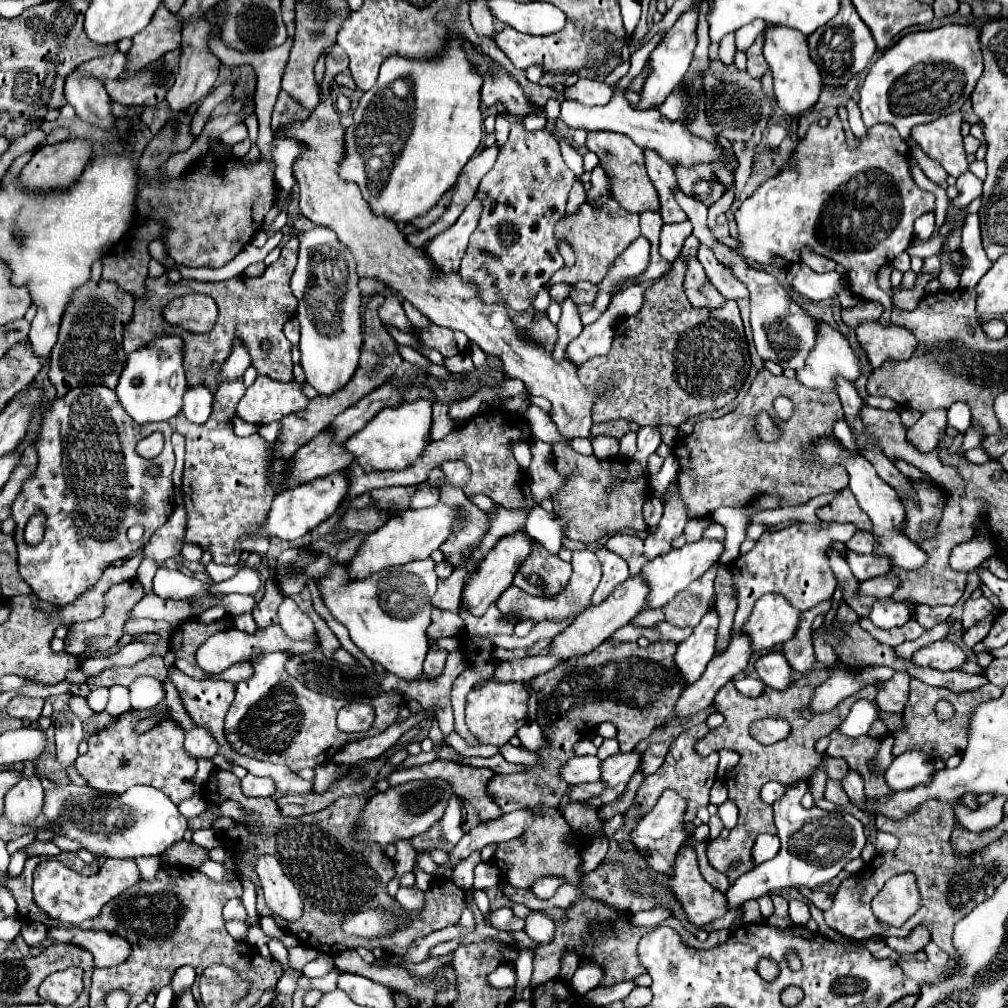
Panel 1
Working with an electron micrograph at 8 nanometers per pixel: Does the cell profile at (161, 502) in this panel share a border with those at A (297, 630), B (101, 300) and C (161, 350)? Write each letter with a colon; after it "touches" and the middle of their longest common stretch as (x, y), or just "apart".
A: apart
B: touches (86, 385)
C: touches (132, 418)

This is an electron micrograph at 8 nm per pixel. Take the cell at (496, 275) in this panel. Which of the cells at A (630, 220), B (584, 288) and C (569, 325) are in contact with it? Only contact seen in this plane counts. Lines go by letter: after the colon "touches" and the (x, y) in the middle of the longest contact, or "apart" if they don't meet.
A: touches (554, 227)
B: apart
C: apart

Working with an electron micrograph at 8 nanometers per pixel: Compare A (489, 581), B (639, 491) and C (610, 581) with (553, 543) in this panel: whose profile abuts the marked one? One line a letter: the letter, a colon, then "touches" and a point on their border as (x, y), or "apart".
A: touches (529, 535)
B: touches (562, 520)
C: apart

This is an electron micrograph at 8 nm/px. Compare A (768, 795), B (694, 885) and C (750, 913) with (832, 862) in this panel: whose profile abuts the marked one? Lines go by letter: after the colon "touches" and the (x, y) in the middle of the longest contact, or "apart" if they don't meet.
A: touches (781, 796)
B: touches (727, 901)
C: touches (748, 900)

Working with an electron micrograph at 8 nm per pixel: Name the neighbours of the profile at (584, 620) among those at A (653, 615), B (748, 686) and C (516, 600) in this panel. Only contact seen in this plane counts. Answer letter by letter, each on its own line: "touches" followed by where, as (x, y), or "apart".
A: touches (637, 614)
B: apart
C: touches (582, 611)

